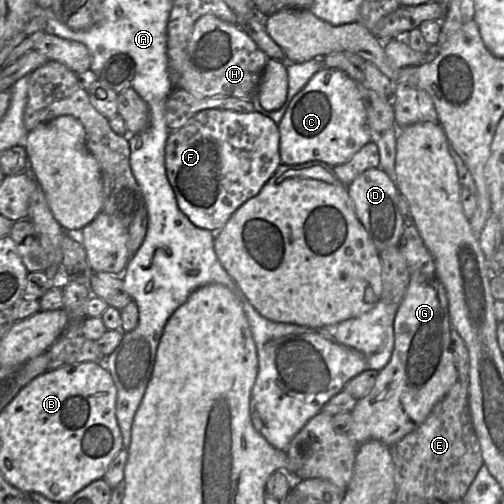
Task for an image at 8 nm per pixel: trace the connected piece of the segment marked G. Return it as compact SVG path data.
M411 272L404 298L398 305L394 318L394 348L389 362L378 372L372 390L358 400L351 411L352 424L347 434L358 447L368 440L379 440L391 447L425 421L434 406L444 398L458 381L459 373L451 341L446 290L440 280Z

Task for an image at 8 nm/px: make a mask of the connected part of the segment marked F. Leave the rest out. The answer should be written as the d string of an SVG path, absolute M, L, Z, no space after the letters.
M204 109L180 129L169 133L165 146L167 178L179 209L197 227L214 233L221 230L236 210L256 196L277 171L281 163L278 124L253 111L239 113L222 109Z

